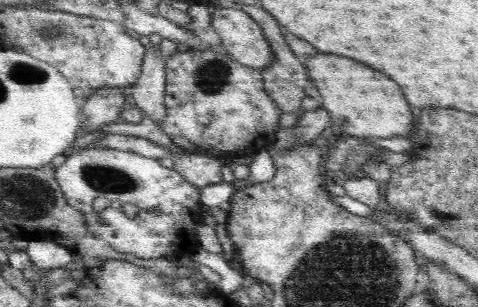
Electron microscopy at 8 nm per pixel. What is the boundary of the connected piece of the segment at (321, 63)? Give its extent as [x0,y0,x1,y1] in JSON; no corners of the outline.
[303,55,414,138]

